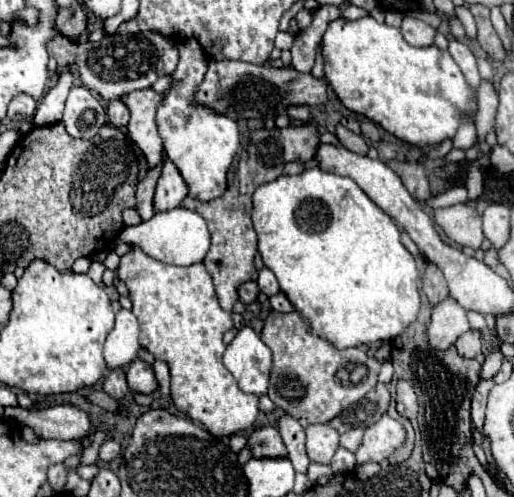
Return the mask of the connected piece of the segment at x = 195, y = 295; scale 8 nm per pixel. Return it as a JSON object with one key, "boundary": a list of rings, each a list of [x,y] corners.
{"boundary":[[[133,247],[121,257],[117,275],[129,289],[133,313],[141,325],[139,345],[169,365],[173,405],[193,421],[201,421],[215,437],[249,429],[259,413],[259,397],[243,393],[221,361],[223,335],[233,327],[233,319],[229,311],[221,309],[205,265],[175,267]]]}

